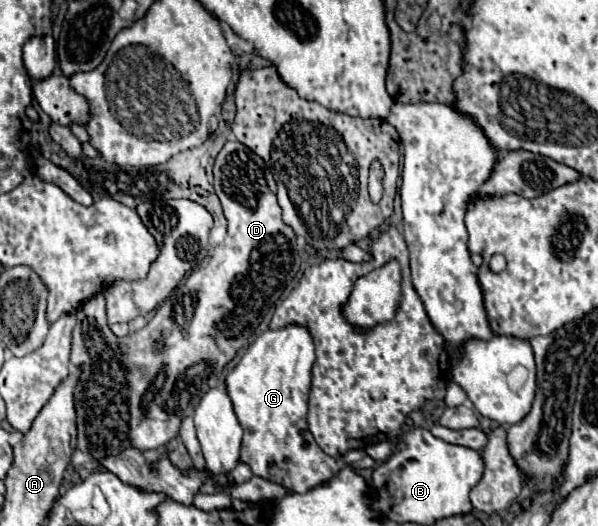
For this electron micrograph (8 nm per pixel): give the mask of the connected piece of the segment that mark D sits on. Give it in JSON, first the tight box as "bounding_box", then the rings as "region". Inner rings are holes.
{"bounding_box":[71,139,299,459],"region":[[[229,139],[215,159],[213,175],[215,193],[221,199],[229,229],[225,241],[215,247],[207,267],[195,269],[187,277],[185,285],[175,291],[173,299],[167,299],[159,311],[155,311],[155,317],[145,325],[145,329],[135,331],[129,337],[116,337],[109,328],[101,293],[87,299],[77,311],[71,351],[71,363],[81,367],[81,375],[75,385],[77,447],[89,453],[93,459],[117,455],[127,447],[145,451],[167,445],[179,433],[183,415],[191,415],[199,397],[207,393],[207,389],[219,385],[217,375],[221,375],[223,367],[237,355],[241,347],[245,347],[267,311],[275,305],[283,289],[299,271],[299,261],[293,261],[295,233],[281,219],[281,209],[275,197],[275,179],[265,161],[237,139]],[[177,307],[181,309],[183,327],[175,321]]]}

